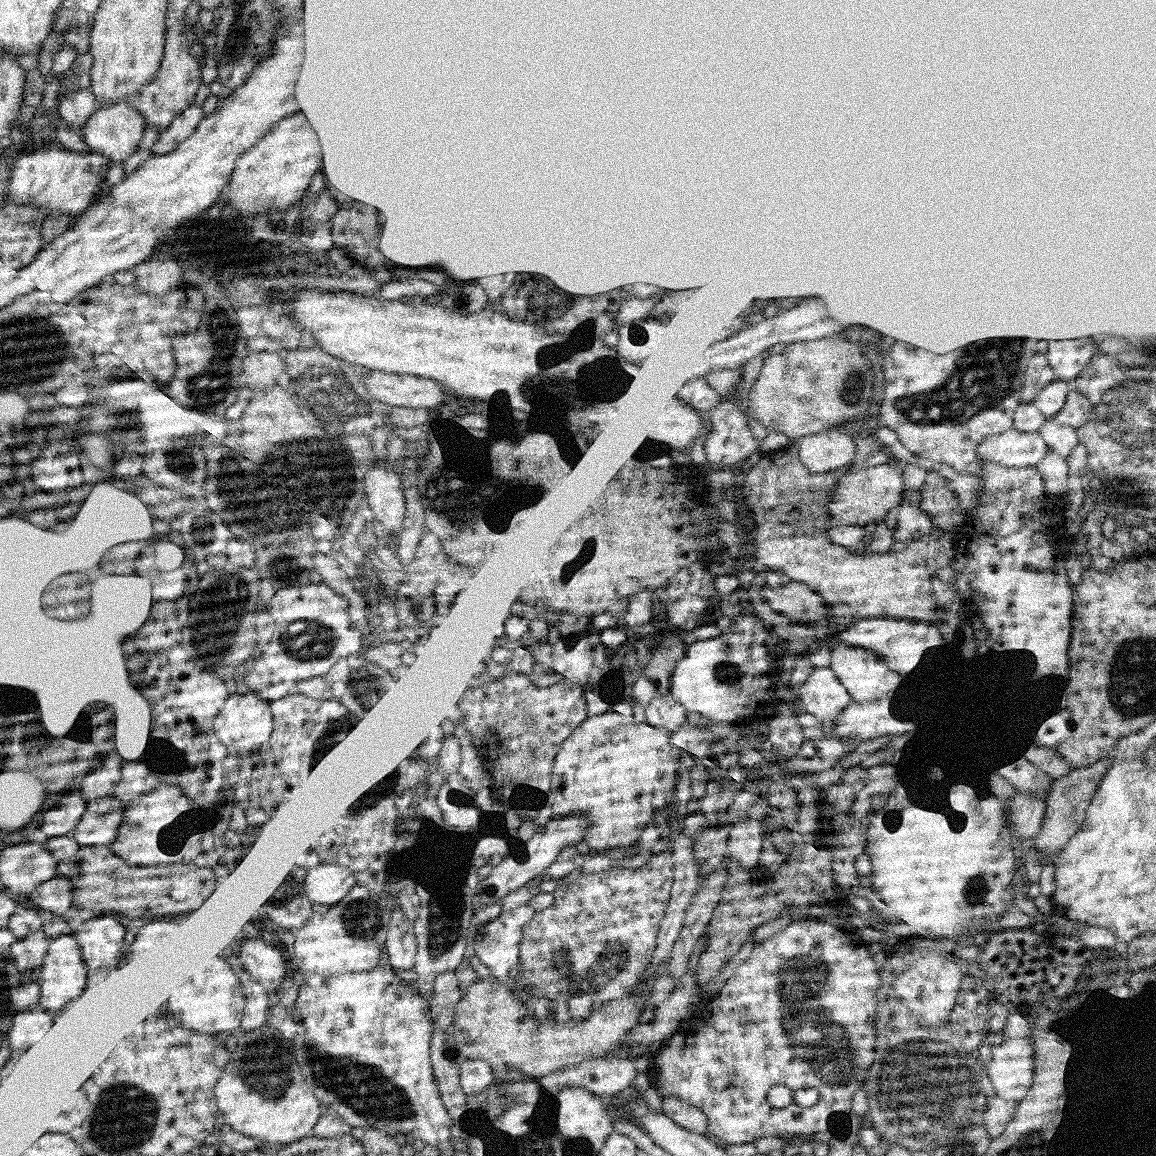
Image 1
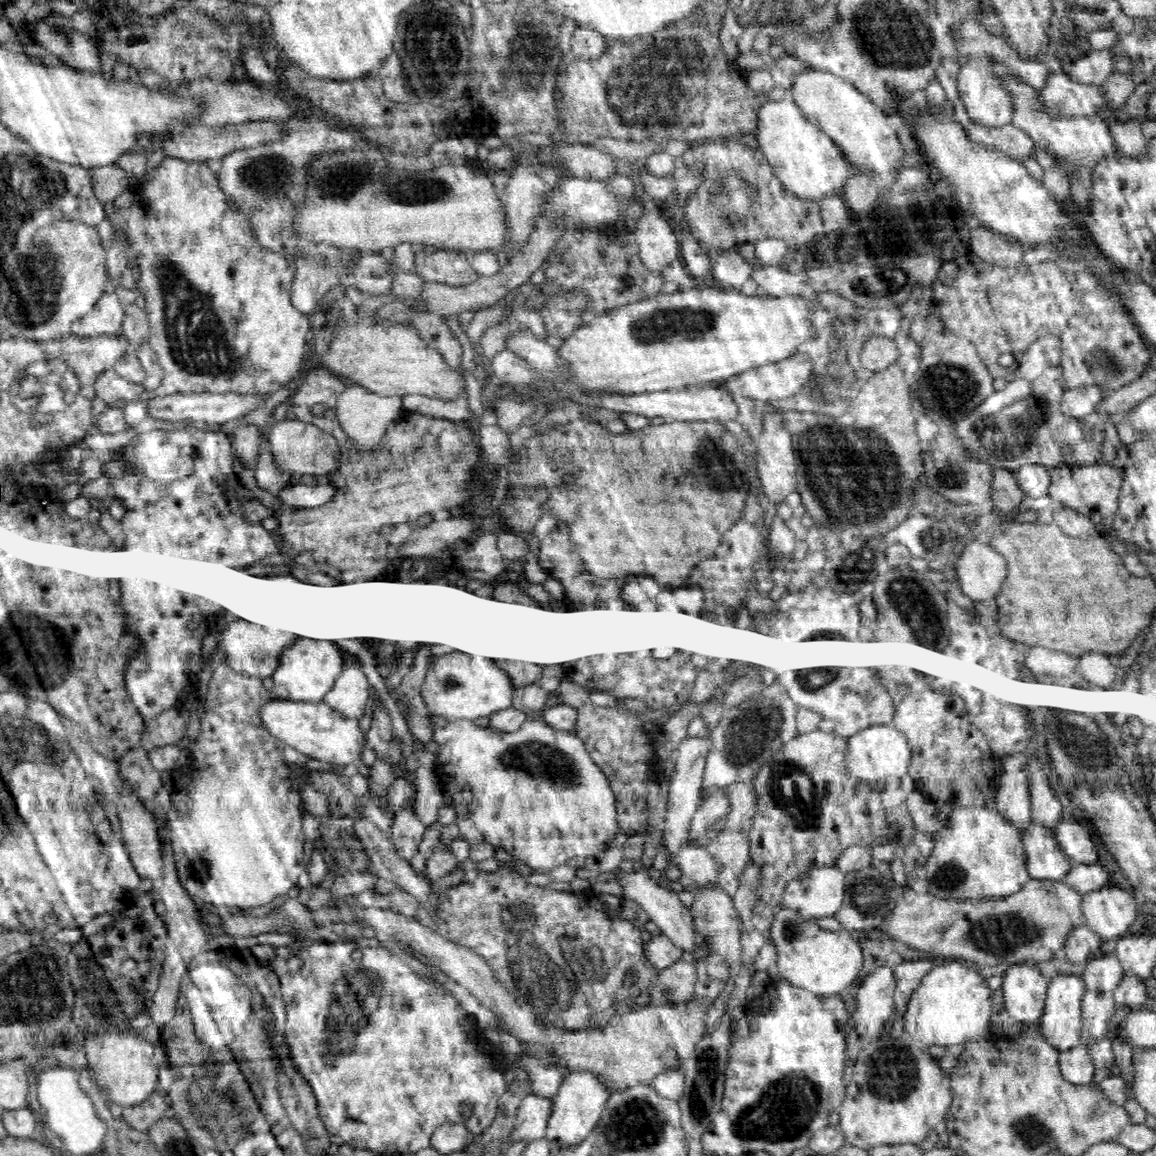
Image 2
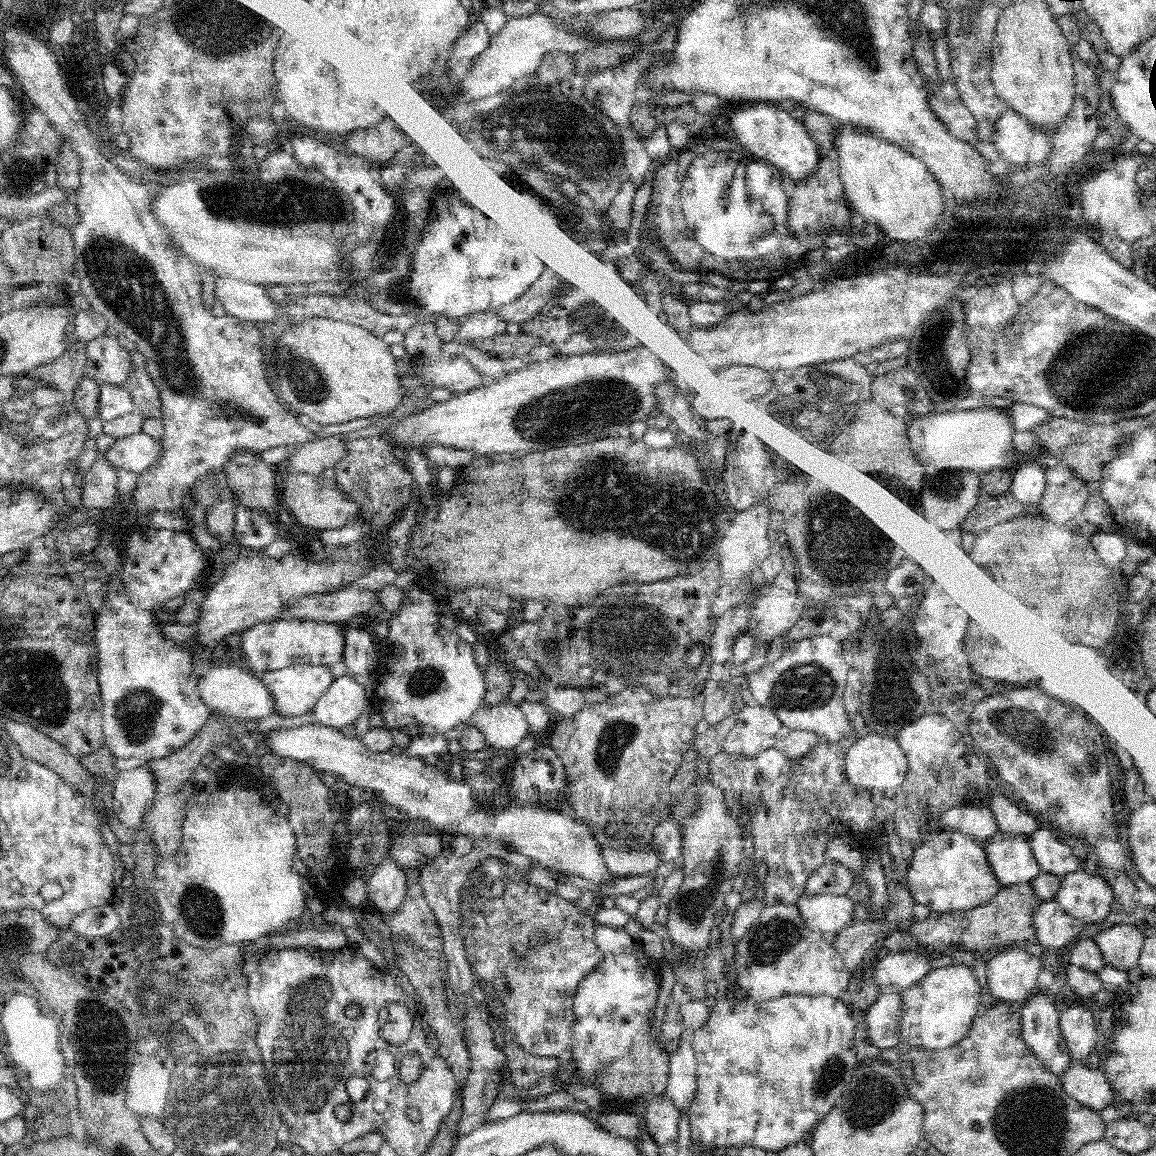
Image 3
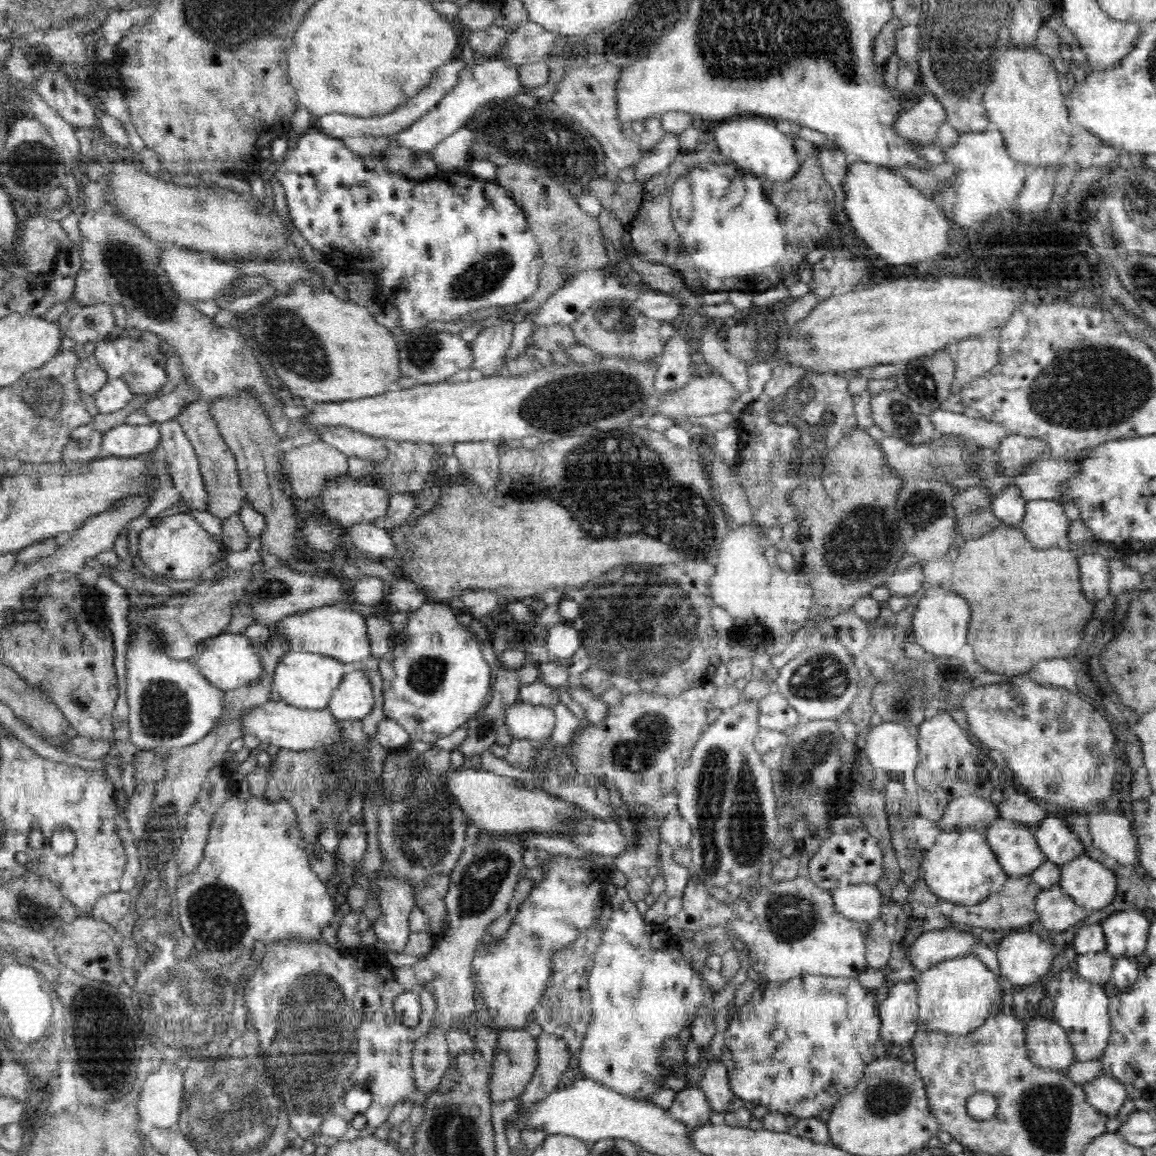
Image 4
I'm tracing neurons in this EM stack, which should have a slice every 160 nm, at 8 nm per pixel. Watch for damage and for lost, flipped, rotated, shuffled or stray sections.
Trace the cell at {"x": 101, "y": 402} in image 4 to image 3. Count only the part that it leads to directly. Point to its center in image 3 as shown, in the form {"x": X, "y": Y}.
{"x": 114, "y": 401}

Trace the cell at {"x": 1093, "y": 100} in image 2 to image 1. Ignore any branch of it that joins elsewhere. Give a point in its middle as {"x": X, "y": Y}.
{"x": 116, "y": 129}

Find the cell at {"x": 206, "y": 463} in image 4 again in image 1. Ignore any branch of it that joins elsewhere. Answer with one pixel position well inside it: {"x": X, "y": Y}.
{"x": 1038, "y": 373}

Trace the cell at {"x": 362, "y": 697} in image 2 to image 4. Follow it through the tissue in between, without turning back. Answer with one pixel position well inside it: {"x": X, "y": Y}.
{"x": 353, "y": 700}

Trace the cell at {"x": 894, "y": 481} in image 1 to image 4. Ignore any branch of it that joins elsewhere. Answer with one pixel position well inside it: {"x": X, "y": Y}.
{"x": 348, "y": 502}

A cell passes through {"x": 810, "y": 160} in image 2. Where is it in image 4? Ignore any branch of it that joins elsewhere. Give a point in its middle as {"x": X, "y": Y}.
{"x": 759, "y": 146}

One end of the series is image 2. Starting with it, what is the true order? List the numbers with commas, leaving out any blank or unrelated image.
2, 1, 3, 4

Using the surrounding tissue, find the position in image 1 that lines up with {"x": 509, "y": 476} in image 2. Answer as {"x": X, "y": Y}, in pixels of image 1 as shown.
{"x": 672, "y": 510}

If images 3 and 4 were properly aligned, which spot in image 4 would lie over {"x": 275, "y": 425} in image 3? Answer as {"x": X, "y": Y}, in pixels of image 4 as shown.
{"x": 289, "y": 408}

